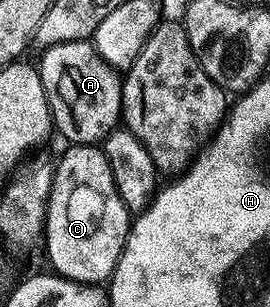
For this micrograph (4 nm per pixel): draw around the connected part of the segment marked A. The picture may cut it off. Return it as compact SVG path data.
M90 41L62 42L53 48L42 51L43 59L37 62L37 69L41 76L41 84L45 88L47 103L51 109L51 121L54 129L59 130L71 144L80 146L94 146L102 143L103 139L111 135L111 131L120 125L123 113L123 78L120 71L109 65Z

